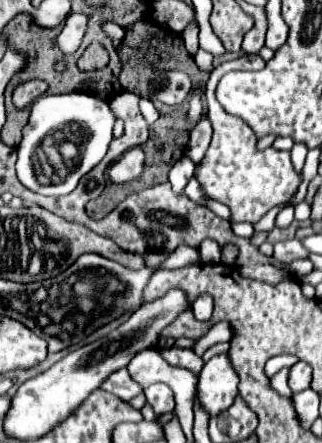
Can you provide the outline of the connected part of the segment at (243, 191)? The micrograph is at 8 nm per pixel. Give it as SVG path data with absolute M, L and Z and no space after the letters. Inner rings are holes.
M243 54L237 60L221 62L209 76L205 84L204 95L207 101L207 116L213 124L213 136L207 154L203 158L203 166L199 168L201 186L205 192L229 206L231 210L231 222L259 222L261 216L271 210L277 204L287 202L301 182L301 178L295 174L289 152L277 152L273 148L267 148L263 152L255 150L257 138L253 130L243 124L239 118L233 118L227 114L219 102L215 100L215 88L223 74L231 70L261 70L265 66L265 60L259 54Z

